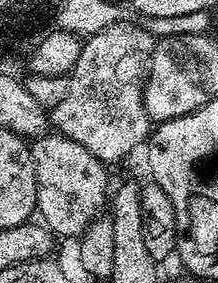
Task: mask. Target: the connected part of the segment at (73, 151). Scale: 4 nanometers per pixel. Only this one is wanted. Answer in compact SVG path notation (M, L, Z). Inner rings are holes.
M60 134L38 136L28 145L28 149L37 183L36 211L39 216L41 212L44 227L54 237L79 238L91 221L98 219L100 212L97 211L104 204L106 207L111 192L109 176L105 173L106 165L97 160L91 150Z

